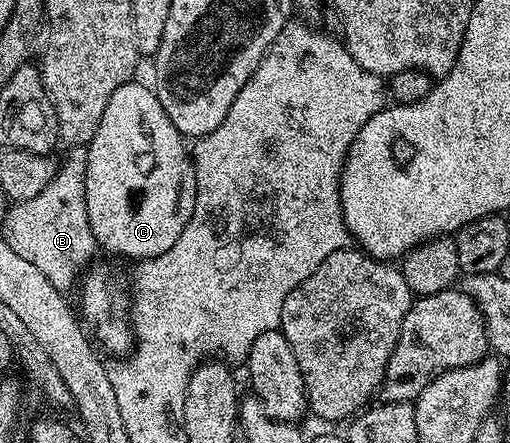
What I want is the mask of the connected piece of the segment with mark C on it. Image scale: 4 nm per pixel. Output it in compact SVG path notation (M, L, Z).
M137 82L119 85L119 89L111 93L111 101L107 101L107 109L103 109L95 137L87 144L89 156L85 196L87 217L98 248L106 247L111 254L122 255L132 261L144 261L159 257L159 253L167 253L167 249L175 245L179 233L183 233L187 221L191 221L197 182L186 140L177 132L175 125L171 125L171 117L167 117L163 105L159 105L156 90Z

